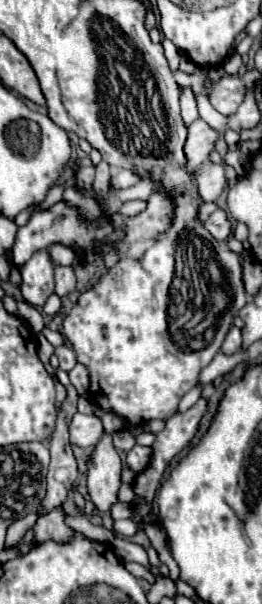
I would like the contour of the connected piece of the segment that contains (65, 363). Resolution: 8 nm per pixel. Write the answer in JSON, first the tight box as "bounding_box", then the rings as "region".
{"bounding_box":[56,345,78,371],"region":[[[68,345],[58,347],[58,349],[56,349],[56,357],[58,357],[58,361],[60,361],[60,369],[64,369],[64,371],[72,371],[74,365],[78,363],[74,351],[72,351]]]}

